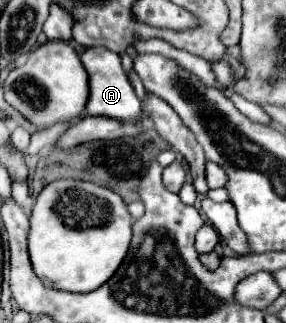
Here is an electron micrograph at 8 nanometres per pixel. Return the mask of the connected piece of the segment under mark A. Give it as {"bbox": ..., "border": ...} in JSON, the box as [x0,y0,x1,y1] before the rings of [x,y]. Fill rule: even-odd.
{"bbox":[80,46,144,122],"border":[[[92,46],[92,48],[86,48],[86,52],[80,58],[90,76],[90,98],[86,104],[86,114],[88,116],[106,116],[106,118],[114,118],[118,122],[140,122],[142,114],[144,114],[142,104],[120,64],[120,56],[108,48]]]}

